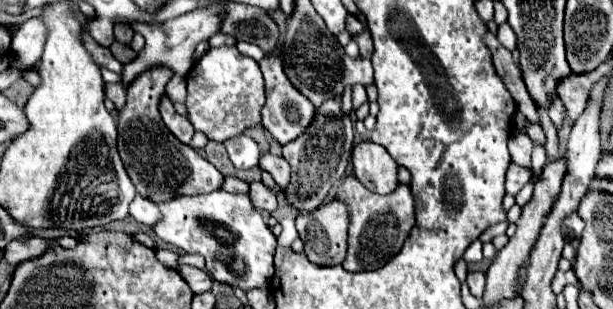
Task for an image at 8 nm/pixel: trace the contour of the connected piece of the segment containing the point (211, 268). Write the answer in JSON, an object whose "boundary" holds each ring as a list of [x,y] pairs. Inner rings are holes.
{"boundary":[[[211,191],[199,195],[175,197],[157,205],[161,219],[153,231],[165,243],[171,243],[187,253],[199,253],[207,261],[207,271],[215,281],[237,285],[243,291],[251,287],[267,287],[273,277],[273,255],[277,239],[265,225],[259,211],[247,195],[227,191]]]}

